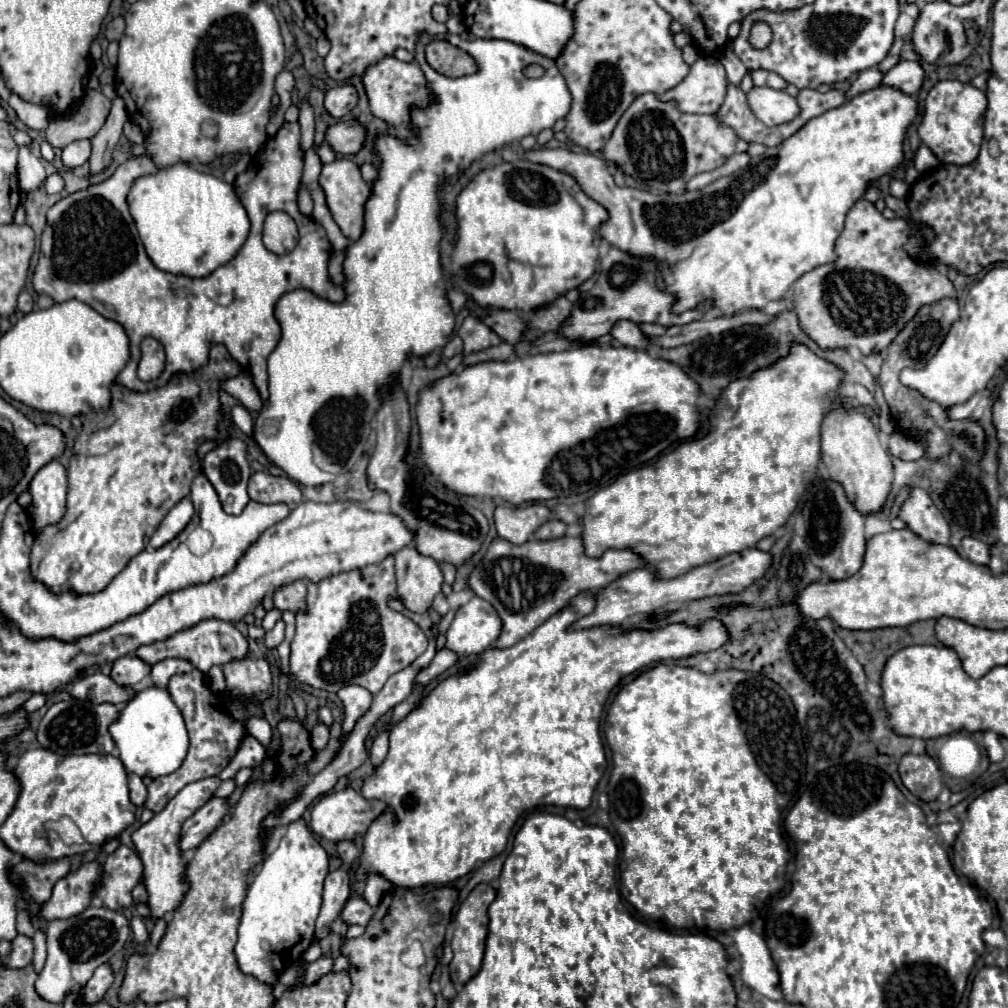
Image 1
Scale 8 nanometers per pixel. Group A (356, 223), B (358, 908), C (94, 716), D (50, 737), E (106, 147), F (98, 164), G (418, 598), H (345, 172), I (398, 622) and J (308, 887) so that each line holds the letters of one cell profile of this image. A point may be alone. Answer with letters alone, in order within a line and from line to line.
A H
B
C D
E F
G
I
J

